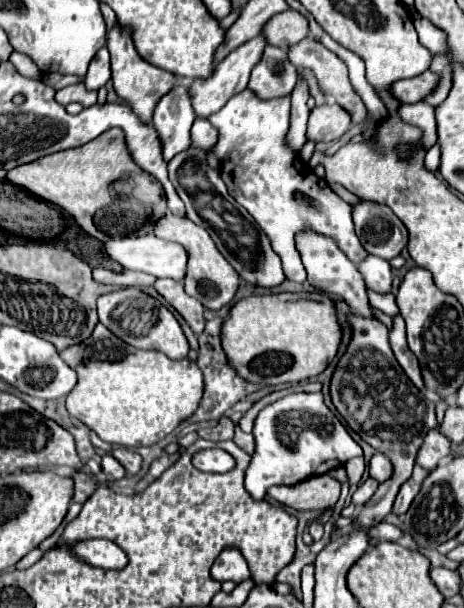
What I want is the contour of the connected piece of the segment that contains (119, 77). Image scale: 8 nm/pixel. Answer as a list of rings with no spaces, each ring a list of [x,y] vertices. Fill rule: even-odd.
[[[118,22],[108,30],[108,42],[106,48],[110,50],[112,56],[112,82],[114,82],[114,90],[116,94],[130,104],[130,108],[146,122],[150,124],[150,114],[154,112],[154,106],[158,104],[158,98],[162,98],[162,94],[166,94],[168,90],[172,90],[174,86],[174,76],[166,70],[158,70],[158,66],[150,66],[150,62],[146,62],[132,40],[132,30],[126,26],[120,26]]]

